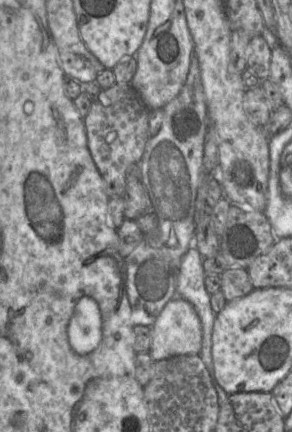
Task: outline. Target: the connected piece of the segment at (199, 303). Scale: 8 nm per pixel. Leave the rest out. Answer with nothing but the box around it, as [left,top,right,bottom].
[177,246,229,408]

